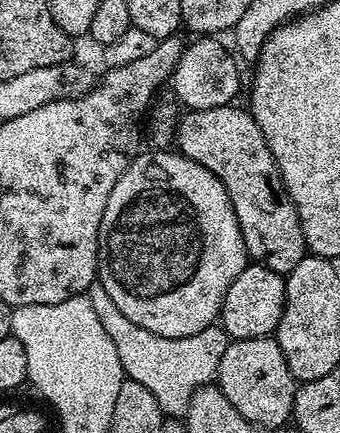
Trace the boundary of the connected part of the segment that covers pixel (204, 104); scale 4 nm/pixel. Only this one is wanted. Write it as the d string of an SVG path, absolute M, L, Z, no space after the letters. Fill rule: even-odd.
M199 36L192 39L183 49L181 60L172 74L176 101L187 110L204 111L230 105L241 86L238 59L234 53L215 36Z

